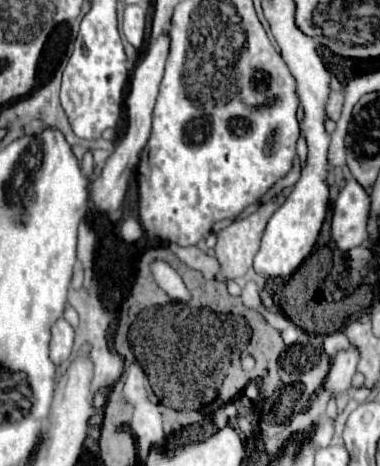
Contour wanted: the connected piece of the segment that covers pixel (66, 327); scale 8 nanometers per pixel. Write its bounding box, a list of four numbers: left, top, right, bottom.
[50,318,74,364]

